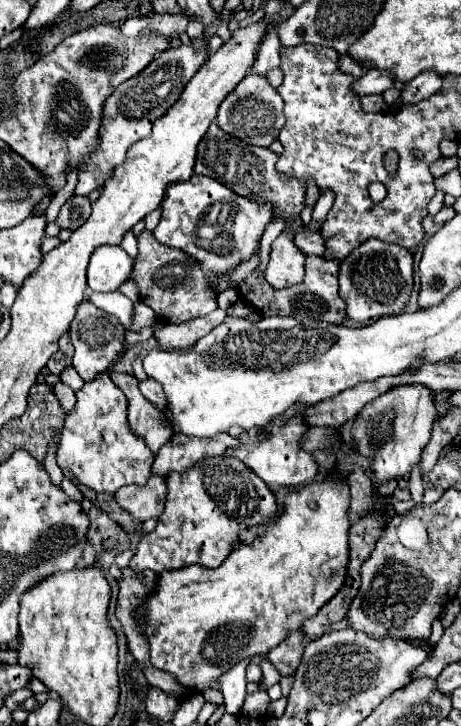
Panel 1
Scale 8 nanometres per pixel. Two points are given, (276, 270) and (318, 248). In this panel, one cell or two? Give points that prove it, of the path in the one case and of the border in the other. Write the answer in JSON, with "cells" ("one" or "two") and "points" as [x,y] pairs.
{"cells":"two","points":[[301,223],[296,228],[296,233],[293,233],[292,242],[305,255]]}

